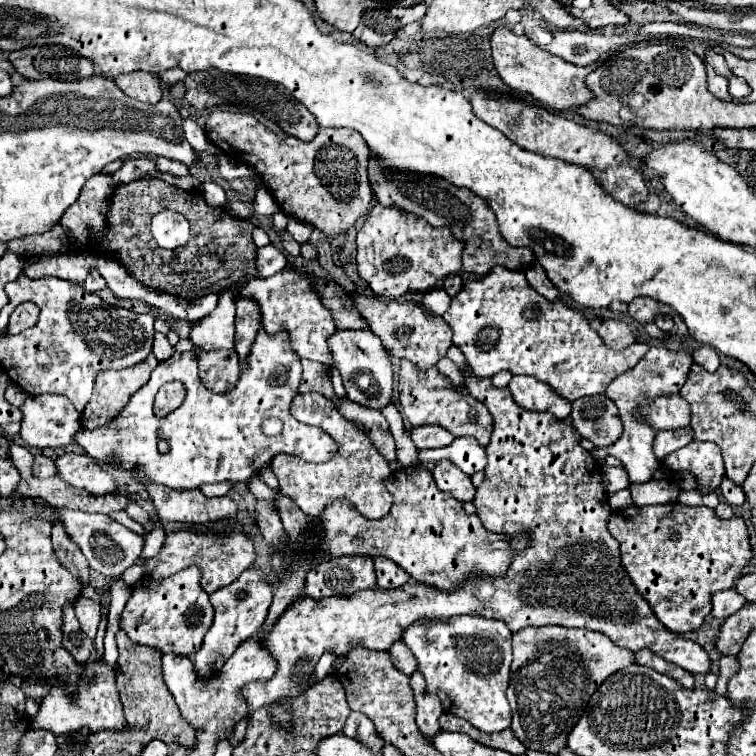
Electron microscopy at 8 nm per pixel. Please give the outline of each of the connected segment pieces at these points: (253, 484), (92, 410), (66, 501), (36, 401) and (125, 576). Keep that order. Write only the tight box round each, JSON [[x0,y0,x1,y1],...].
[[248,476,278,511],[81,354,159,430],[16,476,134,514],[20,394,80,448],[121,564,148,586]]

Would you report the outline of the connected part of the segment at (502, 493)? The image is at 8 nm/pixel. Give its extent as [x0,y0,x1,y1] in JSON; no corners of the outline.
[240,374,710,728]

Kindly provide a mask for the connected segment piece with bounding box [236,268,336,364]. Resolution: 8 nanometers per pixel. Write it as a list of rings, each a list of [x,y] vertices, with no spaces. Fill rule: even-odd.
[[[288,268],[284,272],[278,272],[270,278],[252,278],[244,286],[238,286],[236,298],[250,298],[260,306],[260,324],[262,330],[268,332],[270,336],[286,330],[290,336],[290,348],[296,352],[300,358],[306,360],[316,360],[322,364],[330,364],[332,356],[326,344],[326,338],[336,332],[336,326],[332,322],[332,316],[328,308],[324,308],[316,296],[316,292],[310,286],[308,272]]]

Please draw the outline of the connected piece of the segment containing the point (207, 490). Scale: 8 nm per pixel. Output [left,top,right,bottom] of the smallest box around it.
[200,482,234,496]

